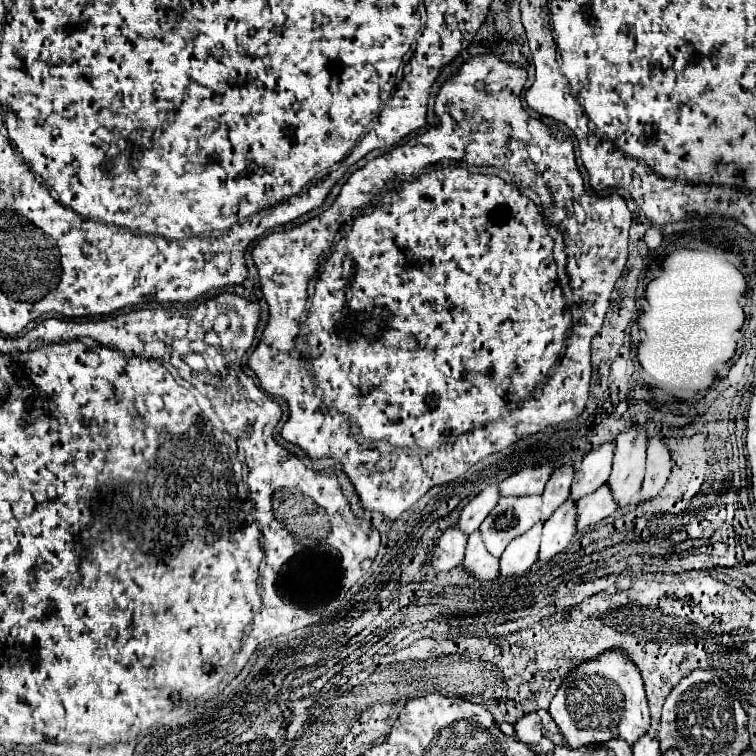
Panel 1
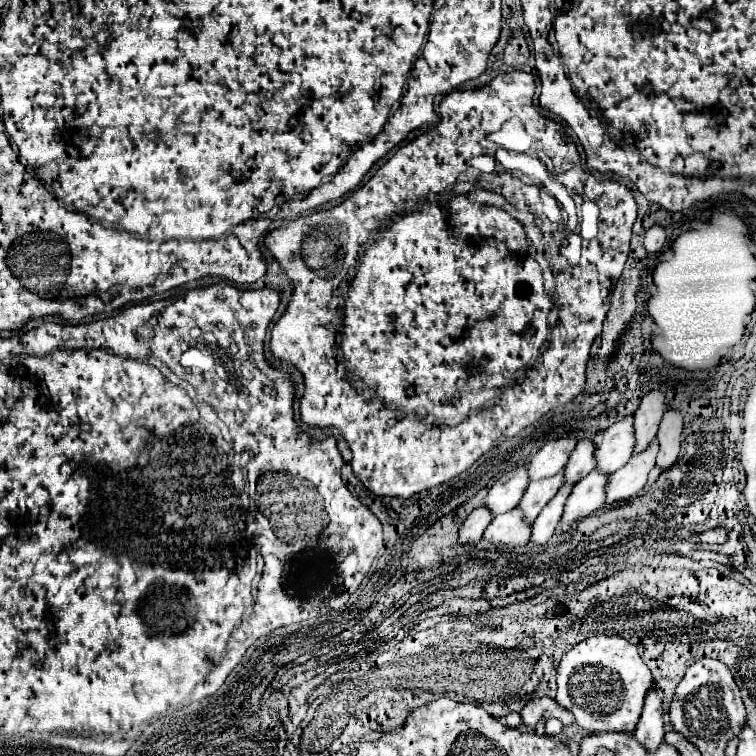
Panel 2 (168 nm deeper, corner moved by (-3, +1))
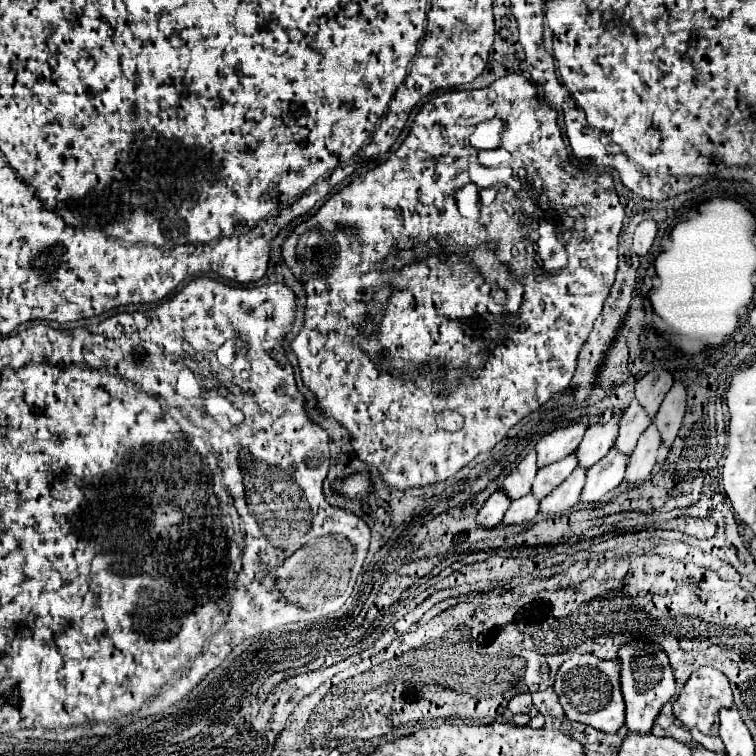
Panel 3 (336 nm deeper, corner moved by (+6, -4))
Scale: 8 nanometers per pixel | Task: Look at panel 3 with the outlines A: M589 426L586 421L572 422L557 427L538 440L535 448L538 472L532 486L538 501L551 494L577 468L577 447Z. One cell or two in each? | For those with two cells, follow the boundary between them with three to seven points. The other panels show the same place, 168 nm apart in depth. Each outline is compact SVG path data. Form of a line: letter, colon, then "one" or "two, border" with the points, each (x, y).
A: two, border (575, 452), (571, 451), (560, 459), (538, 467)

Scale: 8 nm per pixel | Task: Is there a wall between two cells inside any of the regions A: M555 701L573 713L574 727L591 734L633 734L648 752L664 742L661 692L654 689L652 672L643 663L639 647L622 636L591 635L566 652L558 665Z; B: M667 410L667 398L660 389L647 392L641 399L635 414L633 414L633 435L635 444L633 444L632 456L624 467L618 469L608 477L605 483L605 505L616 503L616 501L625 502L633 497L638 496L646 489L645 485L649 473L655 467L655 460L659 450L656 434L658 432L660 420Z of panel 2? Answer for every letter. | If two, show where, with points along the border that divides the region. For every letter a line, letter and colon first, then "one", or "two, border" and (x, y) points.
A: two, border (653, 688), (643, 701), (641, 714), (632, 731), (633, 733)
B: two, border (654, 437), (645, 450), (638, 455), (632, 456)

